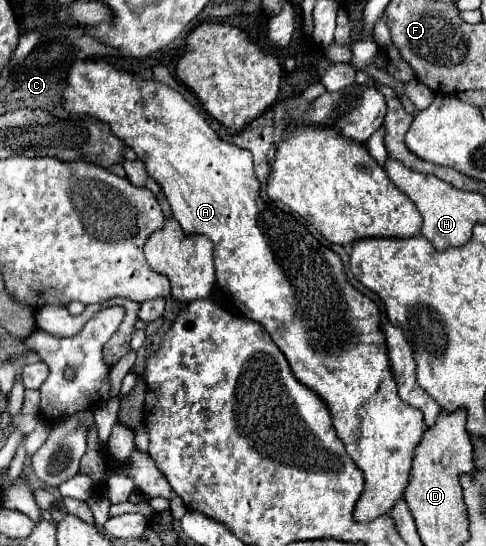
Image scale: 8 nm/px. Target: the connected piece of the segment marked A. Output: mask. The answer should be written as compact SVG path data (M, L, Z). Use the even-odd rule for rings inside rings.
M76 59L68 67L60 99L68 113L90 115L108 123L112 133L136 151L148 173L158 181L172 207L172 215L182 229L186 233L202 233L212 239L218 285L232 297L244 317L262 323L286 355L294 377L326 401L338 437L364 473L366 485L356 505L354 519L370 521L388 513L404 493L412 451L426 425L420 411L408 407L398 397L386 339L380 329L380 309L372 299L348 283L340 257L332 249L324 247L298 219L292 215L276 215L260 199L252 155L246 149L222 141L206 119L172 87L118 71L108 61Z

